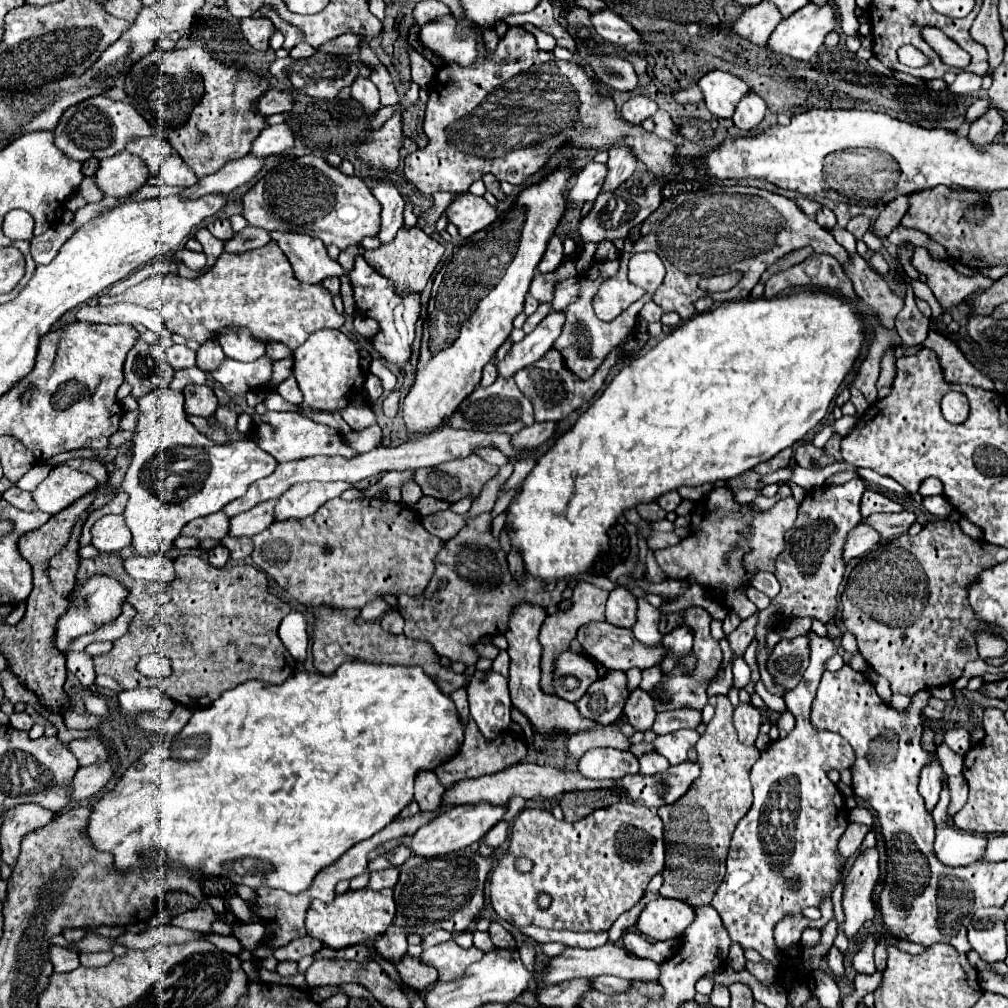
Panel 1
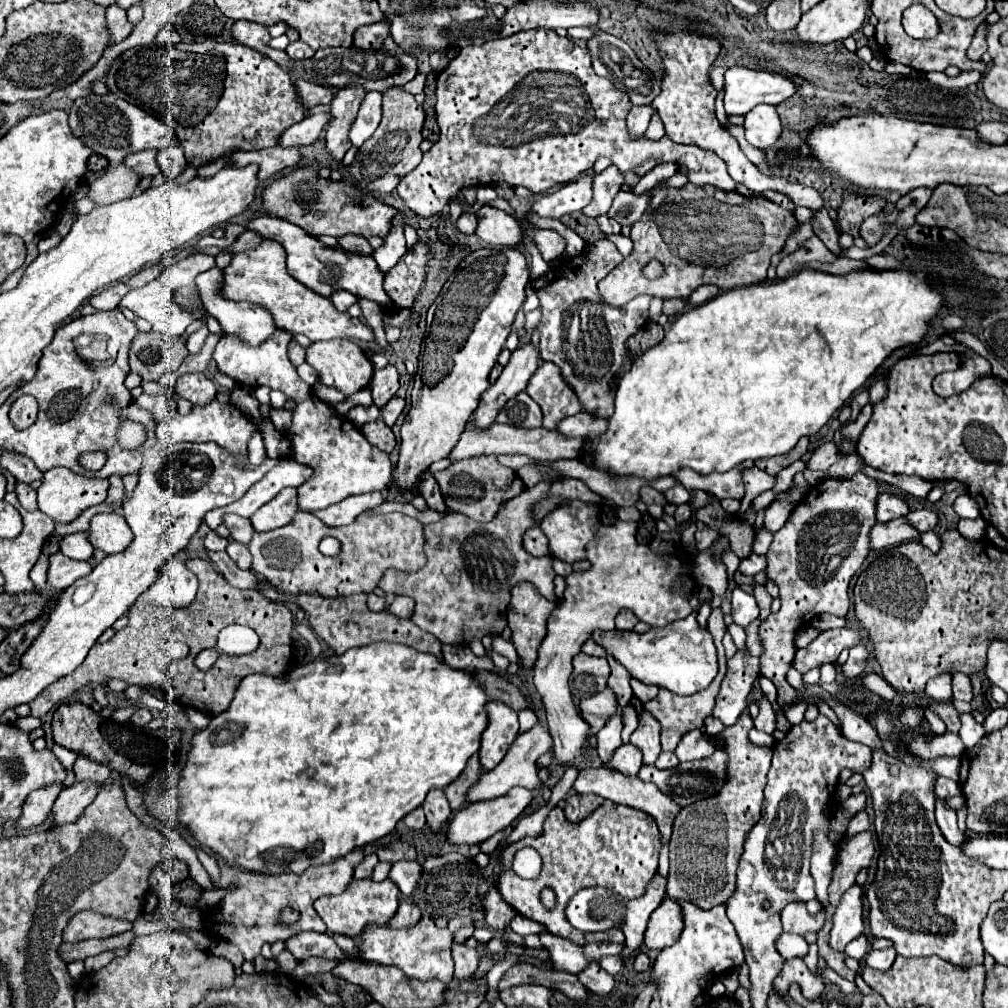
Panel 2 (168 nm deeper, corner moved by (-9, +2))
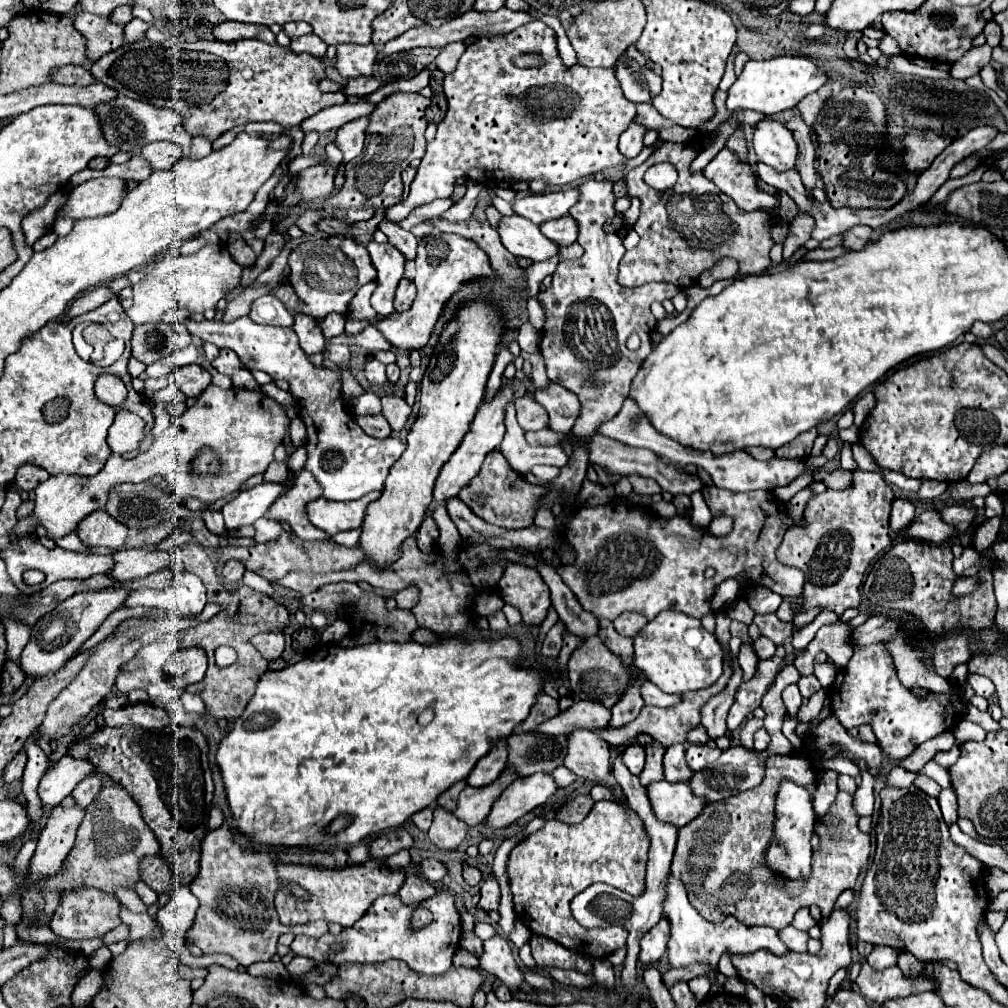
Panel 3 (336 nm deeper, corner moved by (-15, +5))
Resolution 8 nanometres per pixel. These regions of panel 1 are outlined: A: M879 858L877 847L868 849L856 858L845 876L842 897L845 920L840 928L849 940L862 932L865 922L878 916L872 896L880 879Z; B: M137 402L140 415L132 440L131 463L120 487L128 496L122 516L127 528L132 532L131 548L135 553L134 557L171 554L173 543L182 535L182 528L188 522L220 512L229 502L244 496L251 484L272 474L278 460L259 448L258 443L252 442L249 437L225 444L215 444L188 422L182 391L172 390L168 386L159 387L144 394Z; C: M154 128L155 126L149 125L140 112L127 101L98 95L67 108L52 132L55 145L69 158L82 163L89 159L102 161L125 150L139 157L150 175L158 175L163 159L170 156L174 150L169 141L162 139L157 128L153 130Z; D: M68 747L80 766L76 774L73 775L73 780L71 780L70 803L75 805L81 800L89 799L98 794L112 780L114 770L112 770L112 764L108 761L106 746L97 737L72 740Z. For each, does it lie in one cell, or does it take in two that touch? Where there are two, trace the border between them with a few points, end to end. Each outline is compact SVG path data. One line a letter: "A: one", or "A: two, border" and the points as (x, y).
A: one
B: one
C: two, border (157, 135), (133, 139), (124, 149)
D: two, border (107, 761), (93, 763), (80, 767)

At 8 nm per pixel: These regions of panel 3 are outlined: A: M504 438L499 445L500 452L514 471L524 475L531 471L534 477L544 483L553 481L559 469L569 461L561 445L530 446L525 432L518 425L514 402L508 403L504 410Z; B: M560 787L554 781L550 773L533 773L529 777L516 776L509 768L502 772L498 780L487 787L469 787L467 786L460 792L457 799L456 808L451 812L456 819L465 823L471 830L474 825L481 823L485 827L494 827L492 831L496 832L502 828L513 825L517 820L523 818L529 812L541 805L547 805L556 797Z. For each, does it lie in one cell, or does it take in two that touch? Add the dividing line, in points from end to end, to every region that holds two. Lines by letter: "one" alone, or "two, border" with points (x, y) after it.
A: two, border (558, 469), (548, 464), (536, 464), (531, 470)
B: two, border (519, 778), (510, 782), (495, 798), (484, 820), (485, 822)

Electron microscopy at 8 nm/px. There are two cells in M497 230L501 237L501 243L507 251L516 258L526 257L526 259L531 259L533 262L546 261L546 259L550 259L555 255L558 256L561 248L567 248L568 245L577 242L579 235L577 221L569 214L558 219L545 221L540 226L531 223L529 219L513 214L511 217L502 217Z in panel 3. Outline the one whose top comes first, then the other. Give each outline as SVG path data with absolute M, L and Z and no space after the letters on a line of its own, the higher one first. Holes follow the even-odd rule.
M516 214L504 216L498 225L501 243L516 258L526 257L533 262L546 261L558 256L561 248L548 239L539 226Z
M569 214L558 219L545 221L545 223L540 224L539 229L543 235L560 248L567 248L568 245L572 245L578 240L579 226Z

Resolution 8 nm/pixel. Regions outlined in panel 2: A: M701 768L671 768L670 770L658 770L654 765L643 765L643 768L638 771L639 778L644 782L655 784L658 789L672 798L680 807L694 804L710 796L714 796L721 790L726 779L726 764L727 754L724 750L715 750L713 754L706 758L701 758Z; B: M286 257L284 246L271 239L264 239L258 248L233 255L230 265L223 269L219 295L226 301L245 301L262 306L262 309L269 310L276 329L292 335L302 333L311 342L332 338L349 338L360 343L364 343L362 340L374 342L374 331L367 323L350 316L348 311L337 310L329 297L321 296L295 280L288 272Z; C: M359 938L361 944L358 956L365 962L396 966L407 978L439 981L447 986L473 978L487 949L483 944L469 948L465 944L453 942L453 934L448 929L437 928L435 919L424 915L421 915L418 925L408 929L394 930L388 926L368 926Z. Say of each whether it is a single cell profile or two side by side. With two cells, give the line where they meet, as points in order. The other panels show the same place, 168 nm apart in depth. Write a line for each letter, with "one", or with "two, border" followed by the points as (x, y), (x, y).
A: one
B: one
C: two, border (453, 942), (450, 947), (450, 953), (454, 962), (452, 975), (454, 981)

